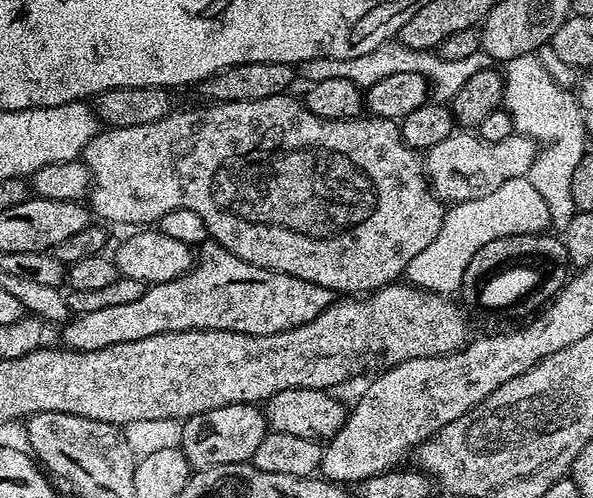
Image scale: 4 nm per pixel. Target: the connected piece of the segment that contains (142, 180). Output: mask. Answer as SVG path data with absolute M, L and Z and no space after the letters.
M283 94L268 98L258 98L257 101L226 101L224 103L209 103L208 108L196 108L193 112L183 112L177 110L172 115L162 118L158 122L146 122L142 126L126 126L125 128L108 128L107 130L97 131L96 137L89 142L84 148L83 162L89 167L92 175L92 186L90 193L90 208L93 213L96 212L104 220L109 220L109 225L118 223L128 223L133 226L152 226L160 221L166 214L170 214L170 210L194 210L194 214L198 214L198 218L202 218L202 222L206 222L206 230L209 237L221 248L225 248L230 254L234 254L238 258L242 258L246 262L250 262L259 268L265 268L271 272L281 272L282 274L290 274L294 278L302 278L306 282L314 282L323 288L329 288L333 294L367 294L375 292L378 288L384 288L387 284L397 283L407 273L410 266L410 258L415 258L419 252L426 250L426 246L430 246L430 242L434 242L434 238L438 238L438 230L442 230L442 222L446 211L445 201L441 200L435 192L432 191L428 177L424 170L424 161L421 153L417 149L406 146L404 139L400 137L400 125L394 120L383 120L380 116L372 116L365 118L357 118L354 120L327 120L326 118L318 118L318 114L314 114L307 106L304 105L303 99L290 96L291 94Z

